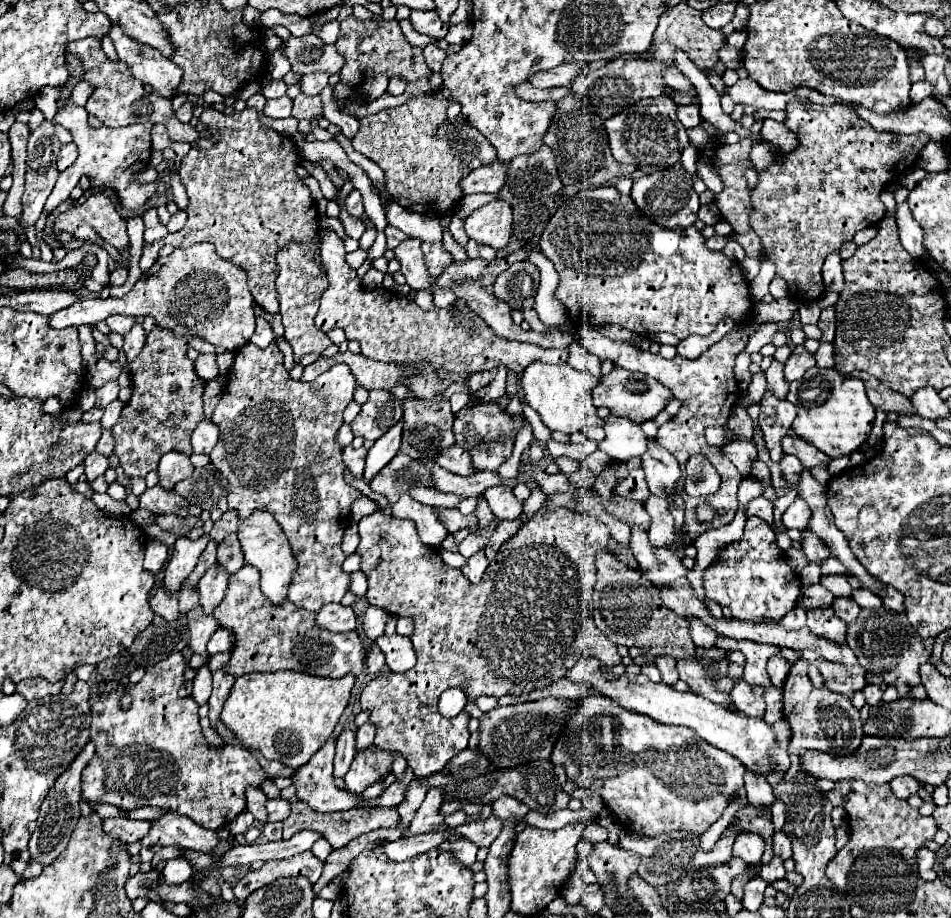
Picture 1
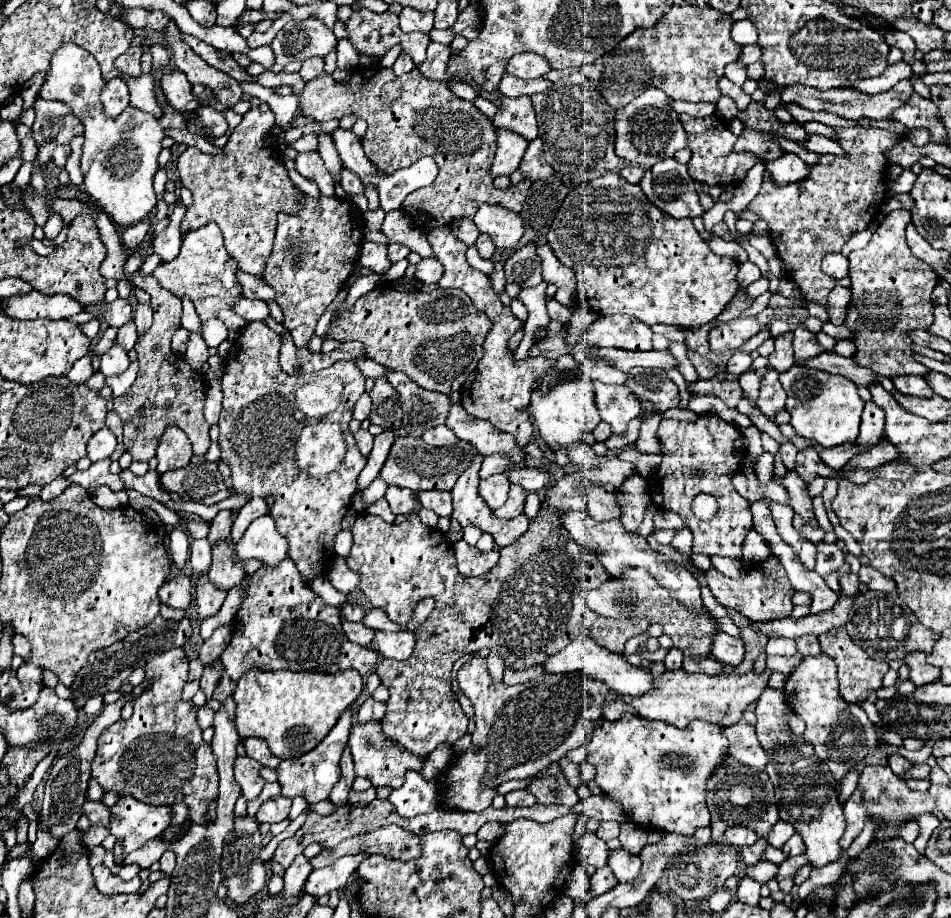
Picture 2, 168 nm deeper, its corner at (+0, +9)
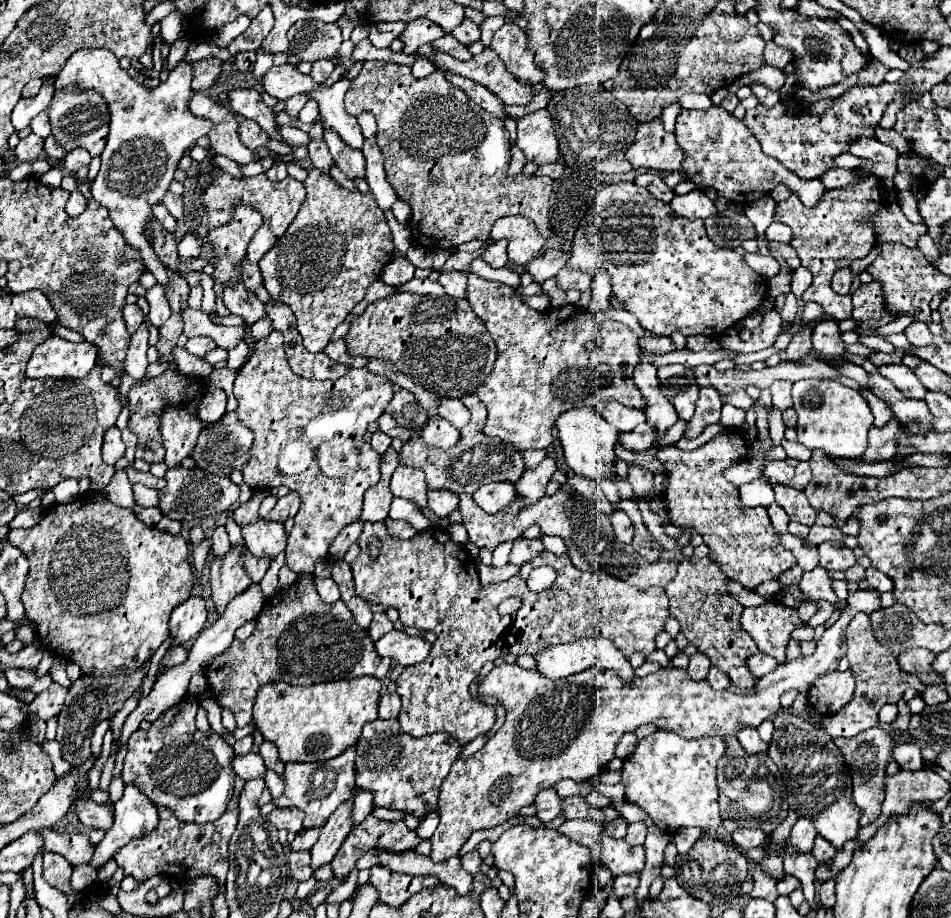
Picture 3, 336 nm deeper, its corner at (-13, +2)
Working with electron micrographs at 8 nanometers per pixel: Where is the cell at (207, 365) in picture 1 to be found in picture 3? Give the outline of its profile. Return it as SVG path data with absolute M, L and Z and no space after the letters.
M196 336L196 338L188 338L188 342L186 342L184 348L186 348L190 354L194 354L194 356L204 356L206 352L214 350L216 344L214 344L214 340L208 338L208 336Z

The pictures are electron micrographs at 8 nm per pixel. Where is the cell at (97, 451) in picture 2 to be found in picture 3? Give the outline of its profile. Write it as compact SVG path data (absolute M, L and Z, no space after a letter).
M116 426L108 428L104 434L104 444L102 444L102 458L106 464L114 466L120 458L124 456L124 442L120 438L120 430Z

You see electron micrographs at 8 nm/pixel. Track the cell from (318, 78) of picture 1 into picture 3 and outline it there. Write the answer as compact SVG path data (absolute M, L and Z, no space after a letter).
M318 60L318 62L312 64L310 76L314 78L314 82L324 82L332 74L332 70L334 70L332 60Z

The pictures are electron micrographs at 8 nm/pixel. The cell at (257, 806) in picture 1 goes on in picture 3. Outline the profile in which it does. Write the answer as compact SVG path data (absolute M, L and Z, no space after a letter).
M248 752L246 756L234 756L232 760L232 770L244 778L244 780L252 780L252 778L262 778L266 774L266 766L260 754L256 752Z

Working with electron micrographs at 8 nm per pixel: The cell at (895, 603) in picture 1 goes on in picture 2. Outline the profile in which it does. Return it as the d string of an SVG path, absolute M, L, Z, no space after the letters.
M862 565L858 572L860 582L866 584L870 590L891 595L896 593L896 583L888 576L881 575L877 569Z

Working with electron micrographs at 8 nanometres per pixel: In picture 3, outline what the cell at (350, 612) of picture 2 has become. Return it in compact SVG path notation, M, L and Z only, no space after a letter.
M376 612L374 618L372 618L372 624L370 624L370 628L368 628L368 634L372 636L372 640L378 640L378 638L384 636L386 632L390 632L392 628L394 628L394 626L392 626L392 622L388 620L386 612Z

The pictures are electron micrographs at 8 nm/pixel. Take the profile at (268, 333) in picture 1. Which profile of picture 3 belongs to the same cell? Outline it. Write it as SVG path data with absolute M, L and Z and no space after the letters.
M242 282L234 284L234 288L224 288L224 292L222 292L222 302L224 302L224 306L226 306L232 314L242 316L246 324L258 322L260 318L266 316L264 304L256 298L256 294L248 292Z

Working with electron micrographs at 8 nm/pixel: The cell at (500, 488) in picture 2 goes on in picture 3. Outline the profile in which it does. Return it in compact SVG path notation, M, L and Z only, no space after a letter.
M492 482L478 488L472 498L488 514L496 514L514 500L514 484L510 482Z

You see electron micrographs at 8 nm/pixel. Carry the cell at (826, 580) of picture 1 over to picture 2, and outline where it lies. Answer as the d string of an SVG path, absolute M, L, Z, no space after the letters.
M819 545L817 547L817 565L815 571L821 573L821 577L839 571L845 563L845 553L837 549L835 545Z

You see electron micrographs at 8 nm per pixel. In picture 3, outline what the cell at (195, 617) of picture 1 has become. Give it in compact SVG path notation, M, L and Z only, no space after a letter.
M232 546L224 558L214 558L210 564L210 584L212 584L212 600L216 612L222 614L228 602L244 592L252 580L242 564L244 546Z

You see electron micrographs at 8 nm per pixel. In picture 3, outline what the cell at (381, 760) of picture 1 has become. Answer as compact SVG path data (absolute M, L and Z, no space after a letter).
M374 720L362 730L356 744L356 788L374 794L374 806L410 812L416 818L424 818L438 810L438 790L448 776L450 766L458 760L462 744L446 732L414 738L398 728L396 720Z

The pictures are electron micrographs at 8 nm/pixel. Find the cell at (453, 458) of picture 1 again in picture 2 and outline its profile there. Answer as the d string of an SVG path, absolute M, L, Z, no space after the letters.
M437 425L433 429L427 429L423 433L423 441L433 447L453 447L459 443L457 435L451 429L447 429L445 425Z

